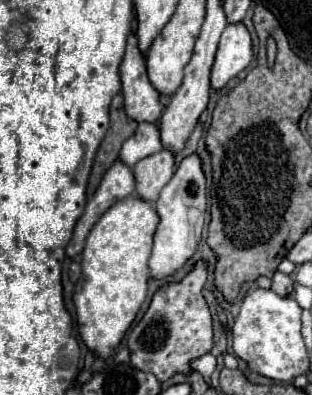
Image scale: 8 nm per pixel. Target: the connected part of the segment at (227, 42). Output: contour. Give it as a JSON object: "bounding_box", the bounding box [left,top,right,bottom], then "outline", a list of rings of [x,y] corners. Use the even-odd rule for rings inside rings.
{"bounding_box":[212,23,254,89],"outline":[[[228,23],[212,67],[212,89],[222,89],[232,77],[244,71],[254,57],[252,37],[244,23]]]}

